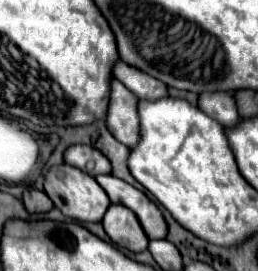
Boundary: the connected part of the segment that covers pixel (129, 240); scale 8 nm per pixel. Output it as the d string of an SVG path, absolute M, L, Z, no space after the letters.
M110 205L104 215L104 231L106 235L120 247L130 249L134 253L146 251L150 239L146 237L136 215L124 205Z

